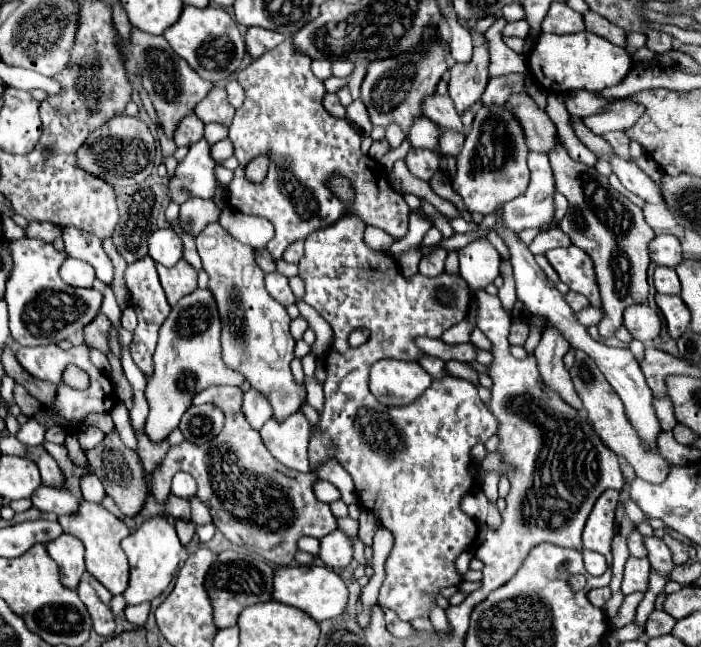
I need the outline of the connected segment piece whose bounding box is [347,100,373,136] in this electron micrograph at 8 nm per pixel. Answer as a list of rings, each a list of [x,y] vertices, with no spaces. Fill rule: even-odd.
[[[353,100],[349,106],[347,106],[347,120],[355,126],[355,128],[359,128],[365,136],[369,136],[371,134],[371,122],[369,122],[369,118],[367,118],[367,110],[363,108],[363,104],[361,104],[361,100]]]

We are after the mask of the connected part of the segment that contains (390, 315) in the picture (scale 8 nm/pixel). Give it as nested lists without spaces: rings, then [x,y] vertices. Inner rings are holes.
[[[355,216],[341,218],[335,226],[329,226],[327,230],[317,230],[315,234],[307,236],[307,240],[305,240],[305,254],[303,254],[301,262],[299,262],[299,276],[301,276],[303,282],[305,282],[305,296],[303,296],[303,300],[305,300],[309,306],[313,306],[313,308],[315,308],[315,310],[317,310],[317,312],[331,324],[331,328],[333,328],[333,332],[335,332],[335,342],[333,342],[333,346],[331,346],[331,350],[329,350],[329,354],[327,354],[327,362],[325,362],[325,370],[327,370],[327,380],[325,380],[325,386],[323,386],[323,390],[325,390],[325,404],[323,404],[323,410],[321,410],[321,414],[319,414],[319,428],[311,426],[311,438],[309,438],[309,466],[311,466],[311,470],[315,470],[317,466],[325,464],[325,450],[331,450],[329,456],[335,458],[335,460],[337,460],[337,462],[351,474],[353,484],[355,484],[355,494],[357,494],[357,498],[359,498],[359,502],[361,502],[361,508],[365,508],[365,510],[369,510],[369,512],[375,512],[377,518],[379,518],[379,524],[381,524],[383,528],[387,528],[387,530],[393,534],[395,544],[393,544],[393,550],[391,550],[391,554],[389,554],[389,558],[387,558],[387,562],[385,562],[387,578],[385,578],[385,582],[383,582],[383,586],[381,586],[381,592],[379,592],[379,604],[383,604],[383,606],[395,610],[397,616],[399,616],[401,620],[411,622],[413,618],[419,618],[419,616],[427,616],[427,614],[429,614],[429,608],[435,604],[433,598],[431,598],[431,594],[439,592],[439,588],[443,588],[443,586],[457,586],[457,584],[461,582],[461,578],[463,578],[463,576],[457,572],[457,568],[455,568],[455,558],[457,558],[463,550],[467,550],[467,548],[471,546],[471,542],[475,540],[475,536],[477,536],[477,524],[475,524],[475,520],[469,518],[467,514],[463,514],[461,508],[459,508],[461,498],[463,498],[467,492],[471,492],[473,486],[475,486],[473,476],[469,474],[469,464],[471,464],[469,450],[471,450],[475,444],[479,444],[479,442],[487,442],[487,440],[495,434],[495,418],[491,418],[491,412],[487,410],[487,406],[483,406],[483,402],[481,402],[481,398],[479,398],[475,386],[473,386],[471,382],[463,380],[463,378],[441,378],[441,380],[433,380],[433,386],[429,386],[429,388],[425,390],[423,396],[419,396],[419,398],[417,398],[415,402],[411,402],[409,406],[399,408],[399,412],[385,412],[387,406],[379,404],[371,392],[365,392],[365,386],[367,386],[367,382],[369,382],[369,368],[371,368],[373,362],[377,362],[377,360],[381,360],[381,358],[397,358],[397,360],[413,360],[413,362],[415,362],[415,360],[423,354],[423,352],[415,346],[415,342],[413,342],[417,336],[439,338],[447,328],[459,324],[459,322],[465,318],[465,314],[467,314],[467,304],[469,304],[469,292],[467,292],[469,286],[467,286],[467,282],[465,282],[461,276],[449,276],[449,274],[441,274],[441,276],[437,276],[437,278],[425,278],[425,276],[421,276],[421,274],[415,274],[413,278],[403,278],[401,272],[399,272],[399,268],[397,268],[397,264],[395,264],[395,260],[393,260],[389,254],[385,254],[385,252],[377,252],[377,250],[371,250],[371,248],[365,246],[365,242],[363,242],[363,230],[365,230],[365,226],[363,226],[363,222],[359,222],[359,218],[355,218]],[[441,288],[451,292],[451,296],[453,296],[453,302],[451,302],[451,304],[441,304],[441,302],[437,300],[435,294],[437,294],[437,290],[441,290]],[[355,328],[369,328],[369,330],[371,330],[371,338],[369,338],[369,342],[361,344],[359,348],[351,348],[351,346],[347,344],[347,336],[349,336],[349,332],[355,330]]]

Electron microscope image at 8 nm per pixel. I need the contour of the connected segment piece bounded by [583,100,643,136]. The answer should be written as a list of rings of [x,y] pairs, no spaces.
[[[619,100],[619,102],[613,102],[605,114],[595,114],[595,116],[583,118],[583,124],[591,132],[603,136],[613,130],[625,132],[627,128],[631,128],[635,124],[639,114],[643,114],[643,106],[633,104],[629,100]]]

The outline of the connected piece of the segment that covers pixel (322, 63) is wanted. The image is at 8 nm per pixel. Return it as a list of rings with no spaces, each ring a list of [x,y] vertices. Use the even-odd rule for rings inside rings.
[[[325,58],[323,60],[313,60],[311,70],[319,80],[325,80],[325,78],[331,76],[331,60],[325,60]]]

